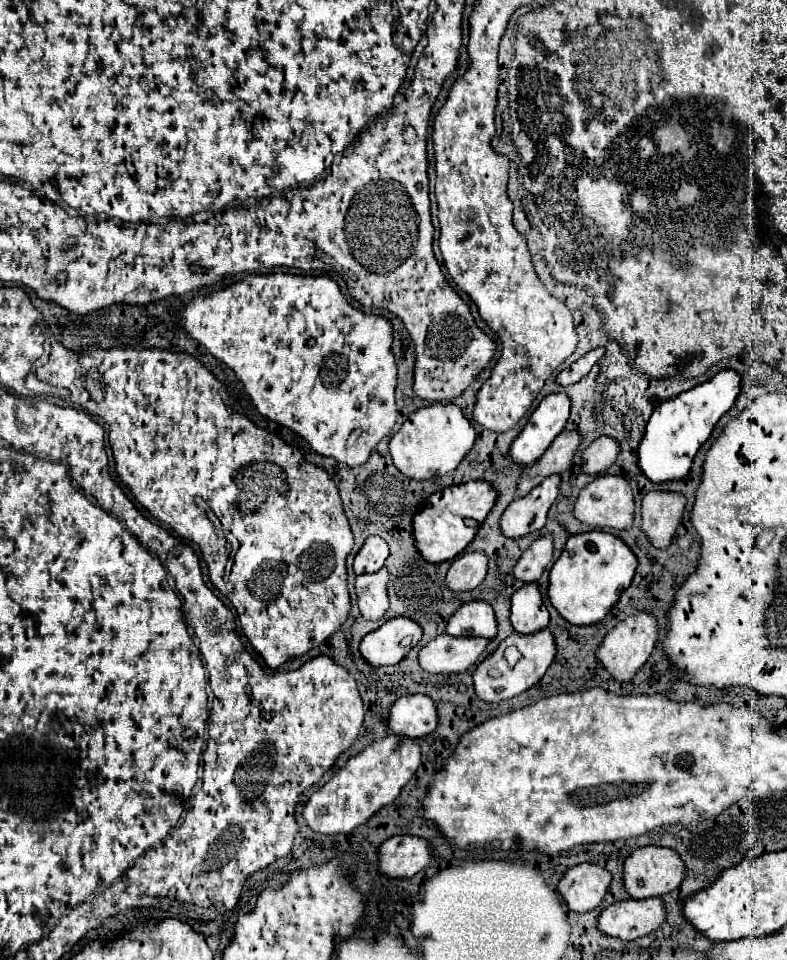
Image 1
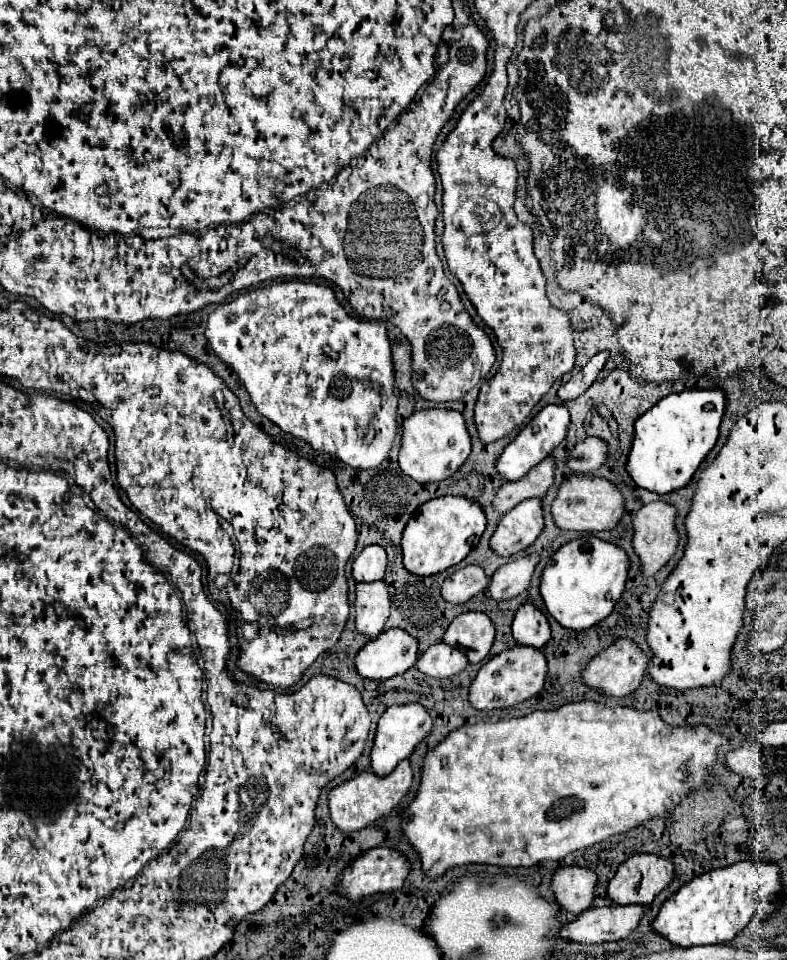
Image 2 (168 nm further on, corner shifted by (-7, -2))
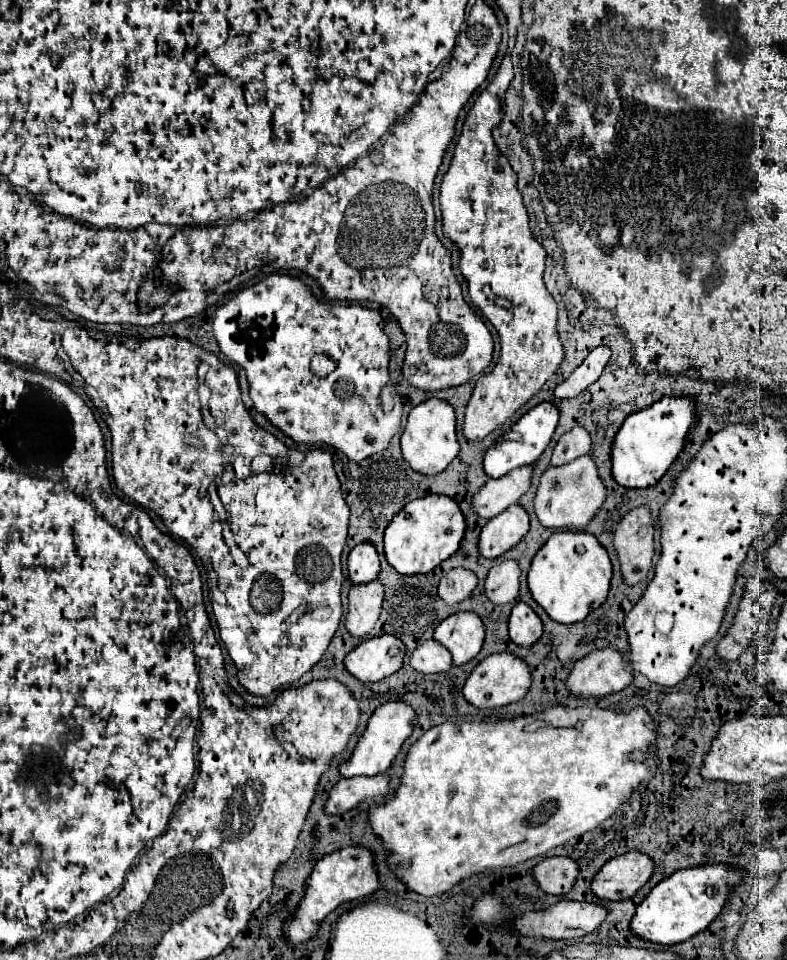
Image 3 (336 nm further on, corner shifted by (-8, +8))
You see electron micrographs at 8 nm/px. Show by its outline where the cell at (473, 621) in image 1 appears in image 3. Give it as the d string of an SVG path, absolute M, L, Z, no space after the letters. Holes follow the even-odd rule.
M454 613L438 625L434 639L450 651L454 665L464 665L482 649L484 623L476 613Z

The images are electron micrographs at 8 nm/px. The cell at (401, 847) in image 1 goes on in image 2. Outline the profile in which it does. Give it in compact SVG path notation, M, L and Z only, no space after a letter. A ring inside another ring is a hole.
M377 847L377 849L369 849L363 855L359 855L345 869L337 889L339 889L339 893L343 893L349 899L357 901L357 899L363 899L363 897L373 895L373 893L385 893L385 891L401 889L403 883L407 881L409 873L411 873L411 861L401 851L391 849L391 847Z

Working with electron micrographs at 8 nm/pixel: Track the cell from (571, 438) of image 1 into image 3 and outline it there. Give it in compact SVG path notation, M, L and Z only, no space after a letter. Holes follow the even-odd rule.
M532 467L514 469L502 479L488 479L484 487L472 497L472 509L482 519L492 519L510 505L514 505L530 487Z

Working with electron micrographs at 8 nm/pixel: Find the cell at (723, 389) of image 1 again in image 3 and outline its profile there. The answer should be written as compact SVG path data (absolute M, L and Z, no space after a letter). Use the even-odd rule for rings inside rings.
M666 397L648 409L628 415L612 441L612 479L628 489L654 485L682 451L690 427L694 427L694 421L694 403L684 397Z

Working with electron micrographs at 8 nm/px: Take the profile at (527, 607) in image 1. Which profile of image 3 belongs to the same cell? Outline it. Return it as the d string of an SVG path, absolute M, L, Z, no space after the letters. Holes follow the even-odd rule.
M522 601L512 607L510 615L510 639L520 647L534 645L542 635L542 621L540 617Z

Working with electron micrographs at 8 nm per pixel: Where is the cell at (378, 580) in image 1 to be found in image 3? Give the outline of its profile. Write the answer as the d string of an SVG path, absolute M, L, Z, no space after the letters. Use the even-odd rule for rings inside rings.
M372 581L370 585L354 585L348 593L348 613L346 613L346 629L352 637L364 639L374 623L380 617L382 609L382 585Z

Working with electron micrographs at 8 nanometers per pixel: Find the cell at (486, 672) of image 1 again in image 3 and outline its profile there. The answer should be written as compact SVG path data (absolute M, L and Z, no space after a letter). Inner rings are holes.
M496 653L496 655L486 657L470 673L470 677L466 679L466 685L464 685L462 693L464 693L464 699L470 705L478 707L478 709L504 707L504 705L510 705L510 703L520 701L528 693L530 683L532 683L532 677L530 677L530 671L526 669L526 663L522 659L514 657L512 653Z

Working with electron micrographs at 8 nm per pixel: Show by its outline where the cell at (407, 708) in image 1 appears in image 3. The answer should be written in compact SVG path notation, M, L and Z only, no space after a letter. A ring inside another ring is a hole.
M390 701L390 703L380 705L368 719L368 725L366 725L364 733L360 735L360 739L354 747L354 753L350 755L348 761L344 761L340 765L340 775L344 779L350 779L350 777L358 777L358 775L370 777L370 775L378 775L378 773L386 771L390 767L390 761L398 755L402 743L410 737L414 725L416 725L416 713L414 713L414 709L410 709L410 705L406 705L402 701Z

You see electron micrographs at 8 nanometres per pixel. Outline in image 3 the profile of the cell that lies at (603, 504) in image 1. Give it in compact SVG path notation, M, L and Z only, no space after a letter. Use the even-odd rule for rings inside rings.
M578 457L572 463L560 465L560 467L548 467L542 477L540 485L534 497L534 511L544 527L584 527L594 513L602 507L606 499L606 487L602 487L602 481L598 477L598 469L594 461L586 457Z

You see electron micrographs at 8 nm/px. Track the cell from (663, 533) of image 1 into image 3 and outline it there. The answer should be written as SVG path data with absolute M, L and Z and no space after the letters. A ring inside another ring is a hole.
M638 507L624 515L614 531L614 549L626 585L646 579L654 557L654 525L650 511Z

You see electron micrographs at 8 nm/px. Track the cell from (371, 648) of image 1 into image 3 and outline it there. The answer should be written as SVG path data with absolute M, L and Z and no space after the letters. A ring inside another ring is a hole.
M382 635L362 641L352 649L344 659L344 667L362 683L374 683L396 673L402 667L402 659L402 643L390 635Z

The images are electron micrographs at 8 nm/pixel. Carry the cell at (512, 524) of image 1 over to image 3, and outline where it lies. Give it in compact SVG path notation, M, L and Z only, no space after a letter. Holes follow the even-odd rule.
M512 505L482 527L478 553L486 559L496 559L520 543L528 529L528 513L520 505Z

